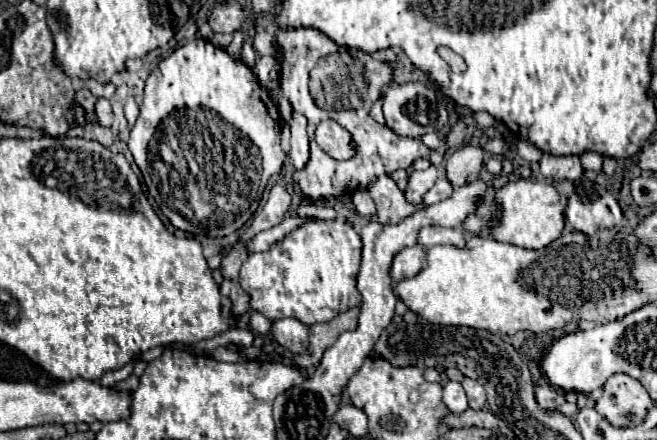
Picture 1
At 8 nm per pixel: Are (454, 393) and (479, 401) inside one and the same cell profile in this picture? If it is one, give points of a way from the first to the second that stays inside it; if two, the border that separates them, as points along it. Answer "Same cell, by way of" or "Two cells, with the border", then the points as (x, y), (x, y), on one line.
Two cells, with the border (462, 382), (462, 386), (465, 388), (468, 397), (469, 408)

